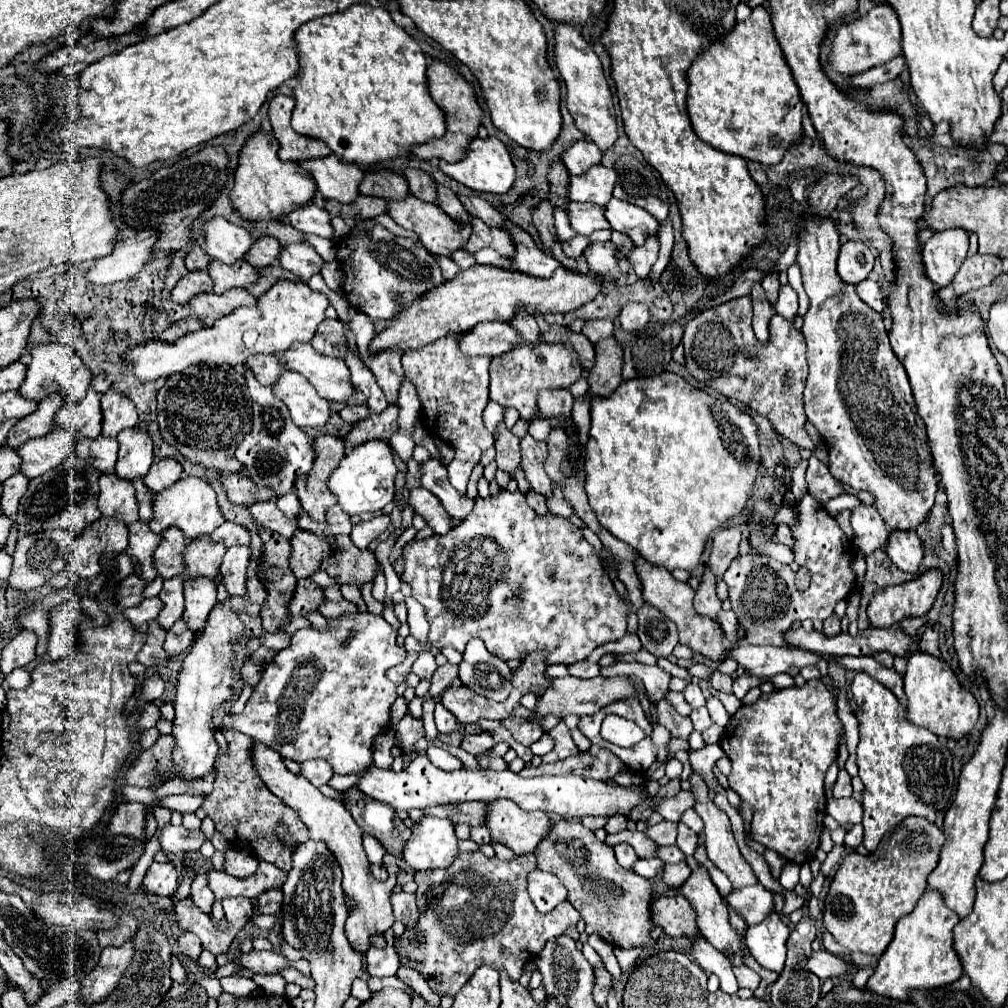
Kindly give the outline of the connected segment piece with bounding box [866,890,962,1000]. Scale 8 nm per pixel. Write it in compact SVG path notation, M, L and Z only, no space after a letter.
M924 892L914 910L896 922L894 940L888 944L866 986L870 986L876 994L906 1000L908 990L928 990L932 986L946 986L958 980L962 976L962 964L952 946L952 928L958 920L958 914L942 902L938 892Z

